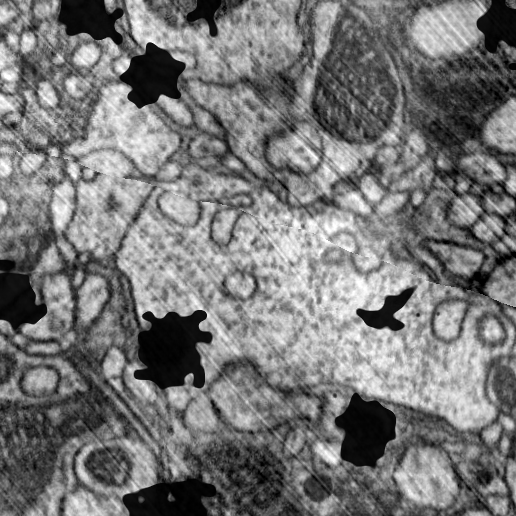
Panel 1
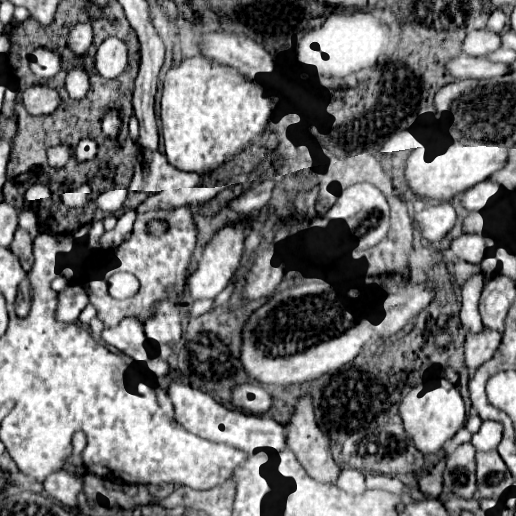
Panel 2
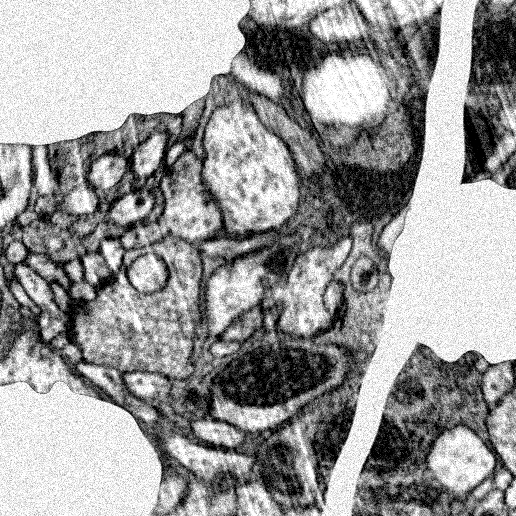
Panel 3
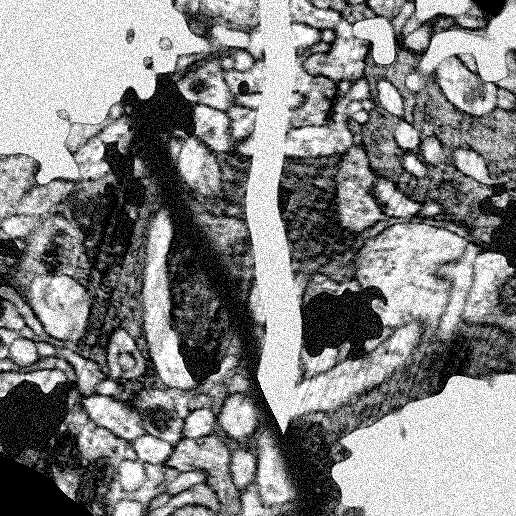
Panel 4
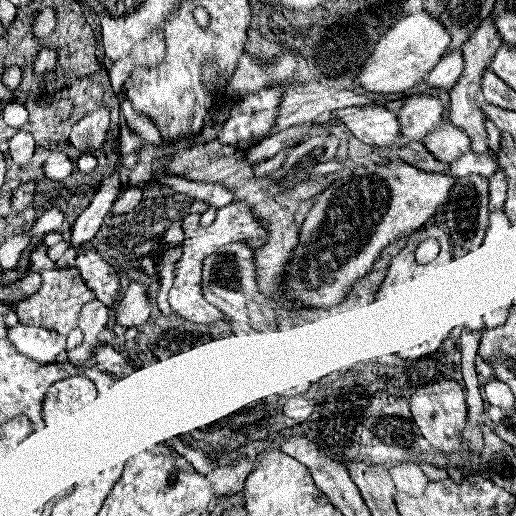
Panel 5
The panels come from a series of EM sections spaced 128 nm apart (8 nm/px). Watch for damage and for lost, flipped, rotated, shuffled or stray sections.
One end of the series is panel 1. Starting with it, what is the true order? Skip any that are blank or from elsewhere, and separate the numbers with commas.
1, 5, 4, 2, 3

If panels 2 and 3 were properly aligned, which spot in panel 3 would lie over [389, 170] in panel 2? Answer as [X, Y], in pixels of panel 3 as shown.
[388, 226]

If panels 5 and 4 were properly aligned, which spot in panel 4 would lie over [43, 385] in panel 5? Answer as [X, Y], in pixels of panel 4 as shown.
[235, 9]

